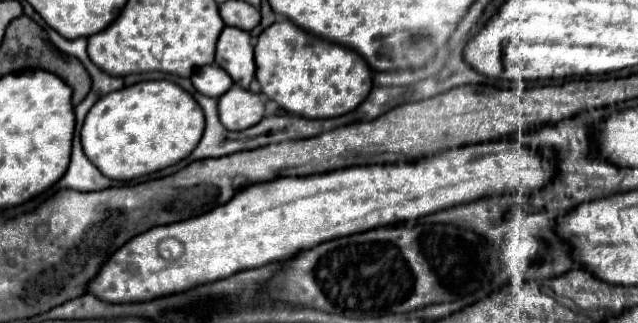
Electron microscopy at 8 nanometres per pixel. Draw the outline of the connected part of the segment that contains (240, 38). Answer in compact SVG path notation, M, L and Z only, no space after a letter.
M225 27L217 41L215 63L221 65L239 87L249 89L249 83L255 77L251 35L235 27Z

